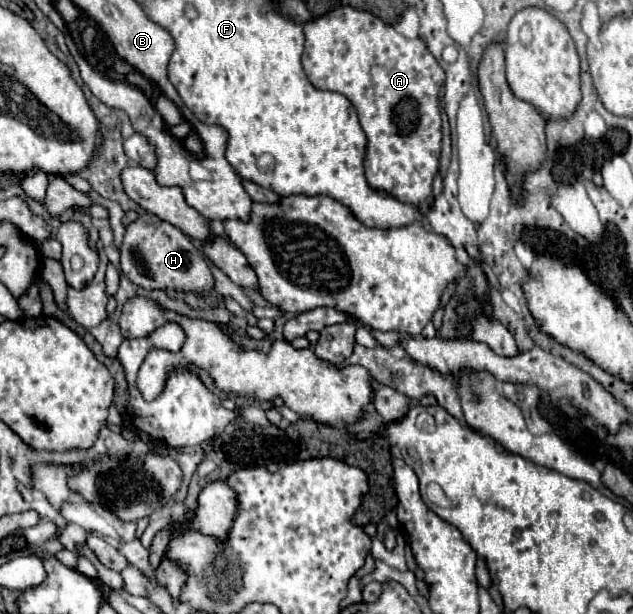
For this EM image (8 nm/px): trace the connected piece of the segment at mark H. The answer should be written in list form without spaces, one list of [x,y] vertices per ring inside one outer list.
[[[152,213],[140,215],[126,227],[126,235],[120,247],[122,273],[144,289],[178,289],[206,293],[212,289],[214,279],[202,255],[190,243],[190,239],[174,225],[158,219]]]

